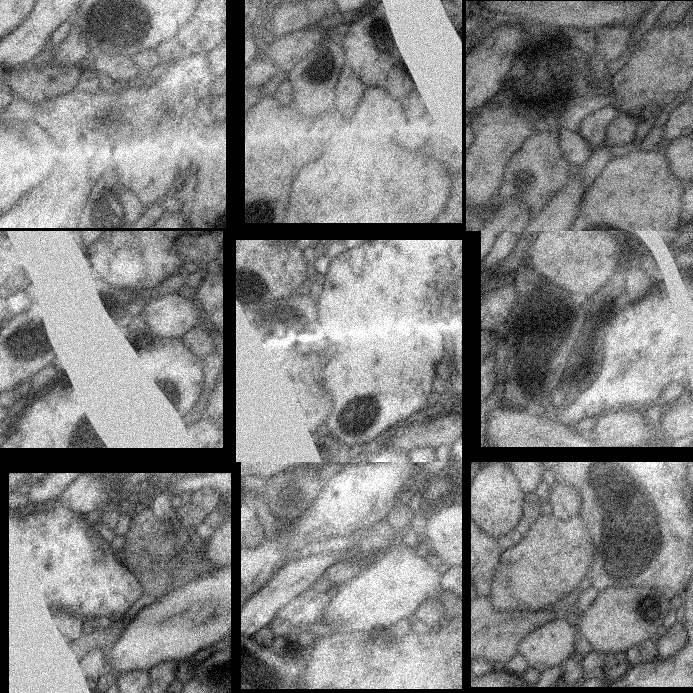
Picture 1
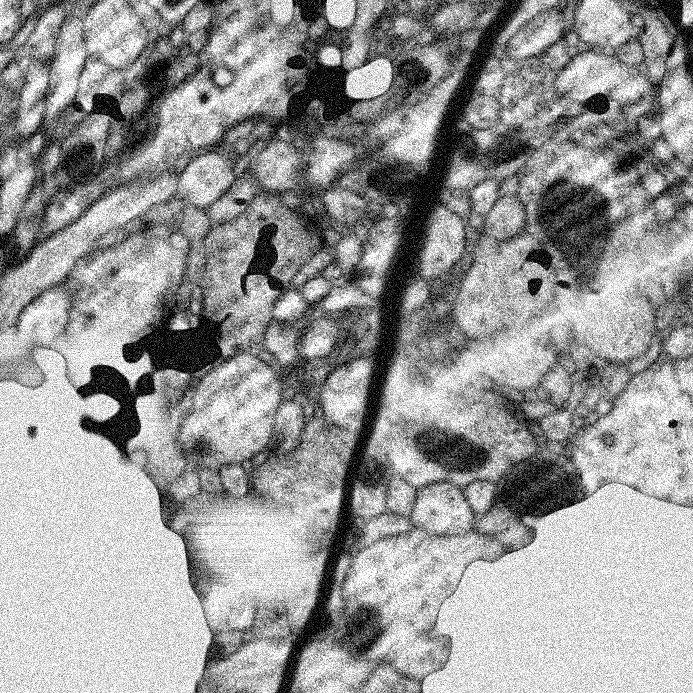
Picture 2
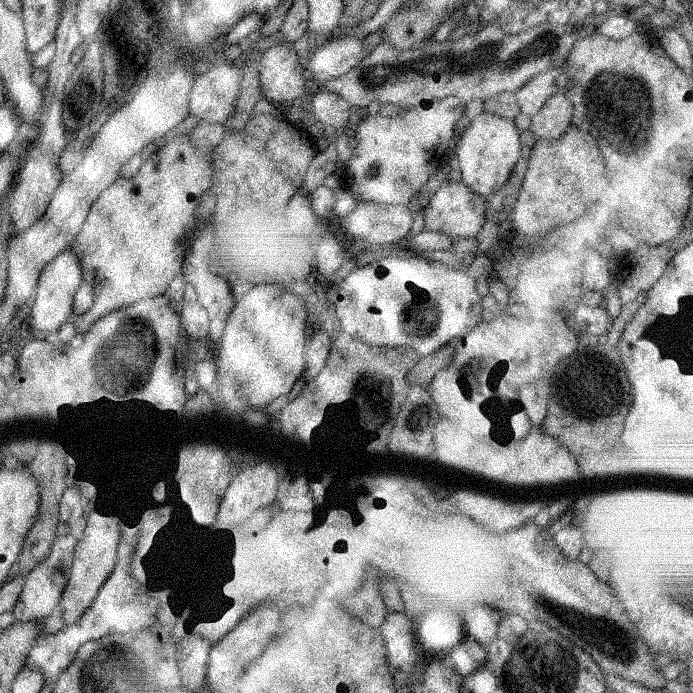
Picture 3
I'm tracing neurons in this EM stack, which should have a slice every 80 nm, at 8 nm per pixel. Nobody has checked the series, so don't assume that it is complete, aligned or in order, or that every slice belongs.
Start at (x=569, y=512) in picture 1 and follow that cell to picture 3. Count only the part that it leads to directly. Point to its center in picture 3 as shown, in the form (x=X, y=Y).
(x=555, y=115)

